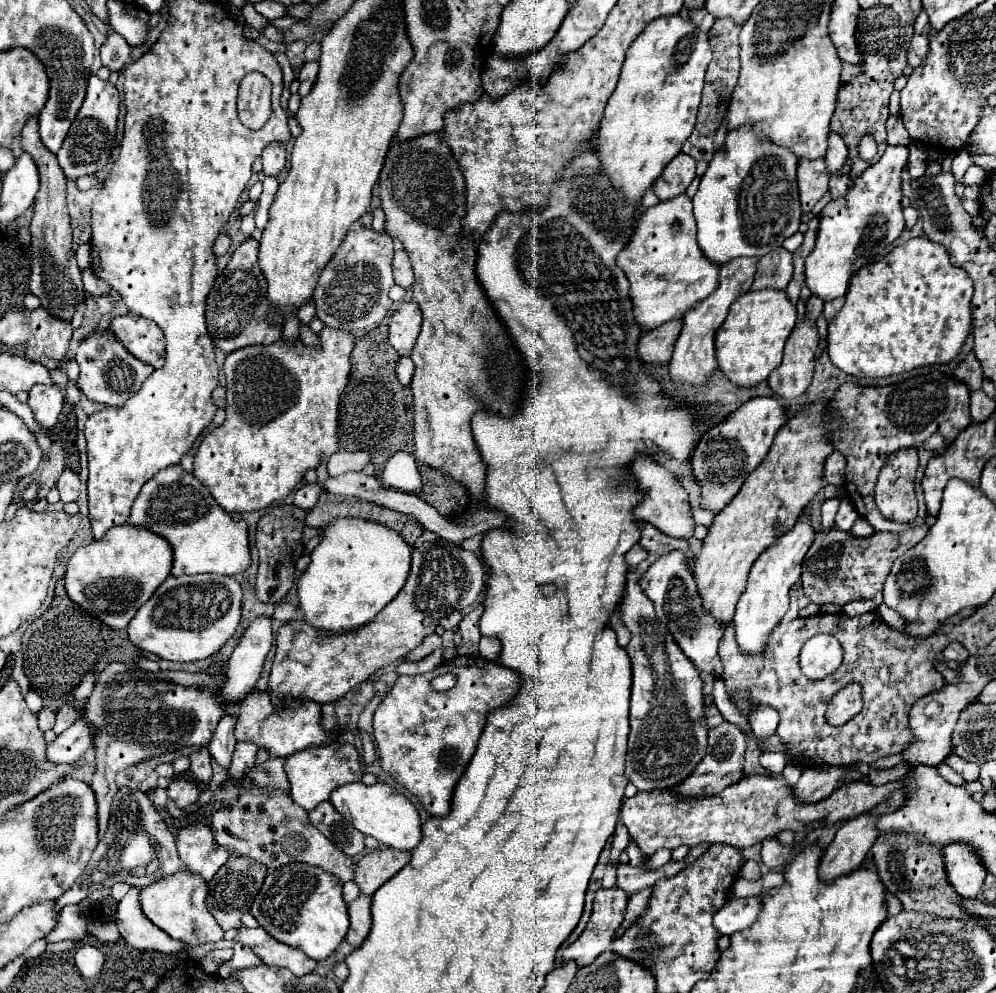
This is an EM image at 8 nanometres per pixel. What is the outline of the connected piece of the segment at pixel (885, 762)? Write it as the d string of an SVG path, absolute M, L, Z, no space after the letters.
M898 753L896 755L892 755L889 757L880 758L873 764L871 764L870 767L874 770L885 770L896 766L902 761L903 761L902 753Z

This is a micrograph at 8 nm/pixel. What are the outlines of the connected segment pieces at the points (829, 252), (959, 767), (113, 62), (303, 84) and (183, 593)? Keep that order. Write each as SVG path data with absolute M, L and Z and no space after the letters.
M886 147L882 159L856 179L844 197L826 203L820 213L816 245L806 257L806 283L812 293L824 301L842 297L850 277L868 261L884 255L888 245L904 231L902 215L902 179L900 173L908 161L908 147Z
M955 754L948 756L944 762L968 782L976 781L979 778L980 767L976 763L966 762Z
M110 31L104 45L100 47L100 57L102 65L108 67L110 71L122 71L122 67L128 63L130 47L116 31Z
M306 61L300 75L298 75L298 81L300 81L300 97L308 95L308 91L312 89L314 81L316 81L316 75L318 75L318 63L316 61Z
M182 575L182 577L168 577L156 593L150 597L148 603L144 603L136 617L128 625L128 637L130 641L148 653L158 655L166 661L178 661L178 663L192 663L200 659L208 659L216 655L226 641L236 633L242 617L242 589L234 577L226 575Z

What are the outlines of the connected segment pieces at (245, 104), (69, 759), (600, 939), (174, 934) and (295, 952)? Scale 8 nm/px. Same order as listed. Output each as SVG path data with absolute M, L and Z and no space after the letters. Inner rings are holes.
M250 73L240 83L238 117L248 129L260 129L270 117L270 93L272 83L260 75Z
M76 721L68 727L62 735L58 735L52 743L46 745L46 759L50 763L74 763L80 759L88 749L92 749L94 729L86 721Z
M618 887L598 889L592 917L584 933L564 951L564 961L574 959L578 967L584 967L590 965L600 953L604 953L614 941L614 933L622 923L628 897L630 895Z
M178 871L178 875L170 875L166 879L160 879L158 883L150 883L150 887L140 889L140 905L142 905L142 913L156 925L162 927L162 931L166 931L172 939L186 943L188 947L194 947L200 941L220 941L224 938L224 931L214 921L214 917L208 913L204 899L206 899L206 887L208 883L200 877L194 875L192 871ZM198 923L207 923L207 929L202 925L198 927Z
M240 927L240 935L234 941L244 947L250 947L266 965L286 967L296 977L304 977L306 973L312 973L316 969L316 961L310 959L304 951L272 939L262 927Z

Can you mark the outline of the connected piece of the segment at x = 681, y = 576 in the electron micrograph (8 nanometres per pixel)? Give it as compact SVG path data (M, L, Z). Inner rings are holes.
M670 551L668 555L658 557L650 569L642 575L638 581L642 591L646 591L646 597L652 599L656 619L662 621L668 629L682 653L702 671L722 677L722 661L718 659L718 641L722 637L722 623L714 623L704 611L702 611L702 599L698 595L698 587L694 583L694 577L686 569L686 559L682 551Z

